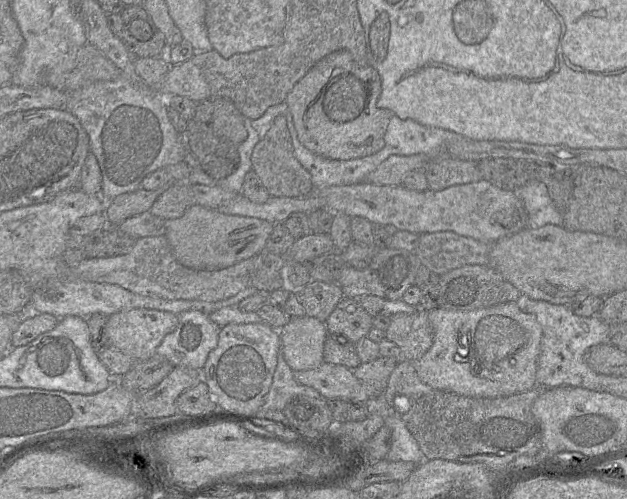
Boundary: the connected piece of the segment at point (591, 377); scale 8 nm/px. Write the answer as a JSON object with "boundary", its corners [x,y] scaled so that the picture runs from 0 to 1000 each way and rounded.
{"boundary":[[[836,589],[828,593],[823,607],[834,625],[852,629],[866,661],[853,776],[915,774],[960,784],[960,770],[954,758],[955,747],[933,725],[931,713],[944,693],[967,687],[971,681],[973,651],[954,633],[922,633],[911,623],[906,611],[853,601]]]}

